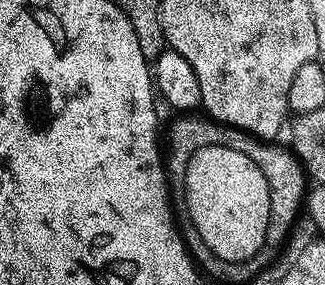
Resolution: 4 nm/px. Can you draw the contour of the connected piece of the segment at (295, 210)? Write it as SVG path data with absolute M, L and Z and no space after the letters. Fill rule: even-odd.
M177 116L177 119L169 126L169 143L164 143L163 150L167 155L167 181L170 187L177 188L182 185L183 171L187 168L187 164L191 160L191 156L199 148L204 146L230 146L239 152L243 152L251 160L255 160L255 164L259 164L259 172L263 172L263 176L267 176L267 184L271 192L271 216L267 224L267 236L265 237L266 247L274 252L280 251L286 243L286 238L289 235L289 230L292 224L296 221L299 214L302 213L303 203L307 197L307 175L305 167L301 164L301 159L293 153L288 145L273 146L277 144L270 144L268 141L254 138L253 135L248 134L245 130L240 130L234 126L224 125L208 116L200 116L201 118L193 118L197 116Z

